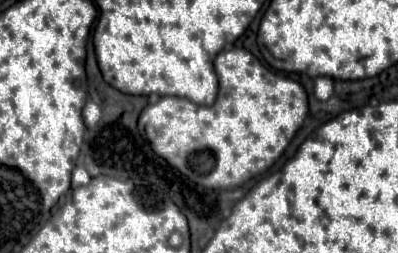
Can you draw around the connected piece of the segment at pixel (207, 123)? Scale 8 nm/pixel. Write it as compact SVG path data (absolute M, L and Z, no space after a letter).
M245 49L221 51L215 57L215 71L219 77L219 95L213 107L197 107L193 101L183 101L181 97L161 97L155 105L143 109L141 121L153 151L193 183L209 189L235 189L273 167L303 125L309 113L309 101L301 83L263 67Z

